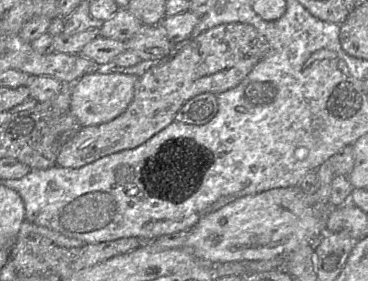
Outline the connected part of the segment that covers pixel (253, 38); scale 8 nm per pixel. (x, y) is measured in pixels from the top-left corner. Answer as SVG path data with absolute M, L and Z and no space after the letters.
M228 23L215 26L195 38L189 38L180 51L170 53L170 60L154 66L140 76L134 87L134 96L127 109L113 120L99 125L82 127L60 149L56 165L62 168L81 168L102 157L134 149L175 121L182 105L194 96L211 92L215 95L237 86L268 51L264 37L251 25Z

